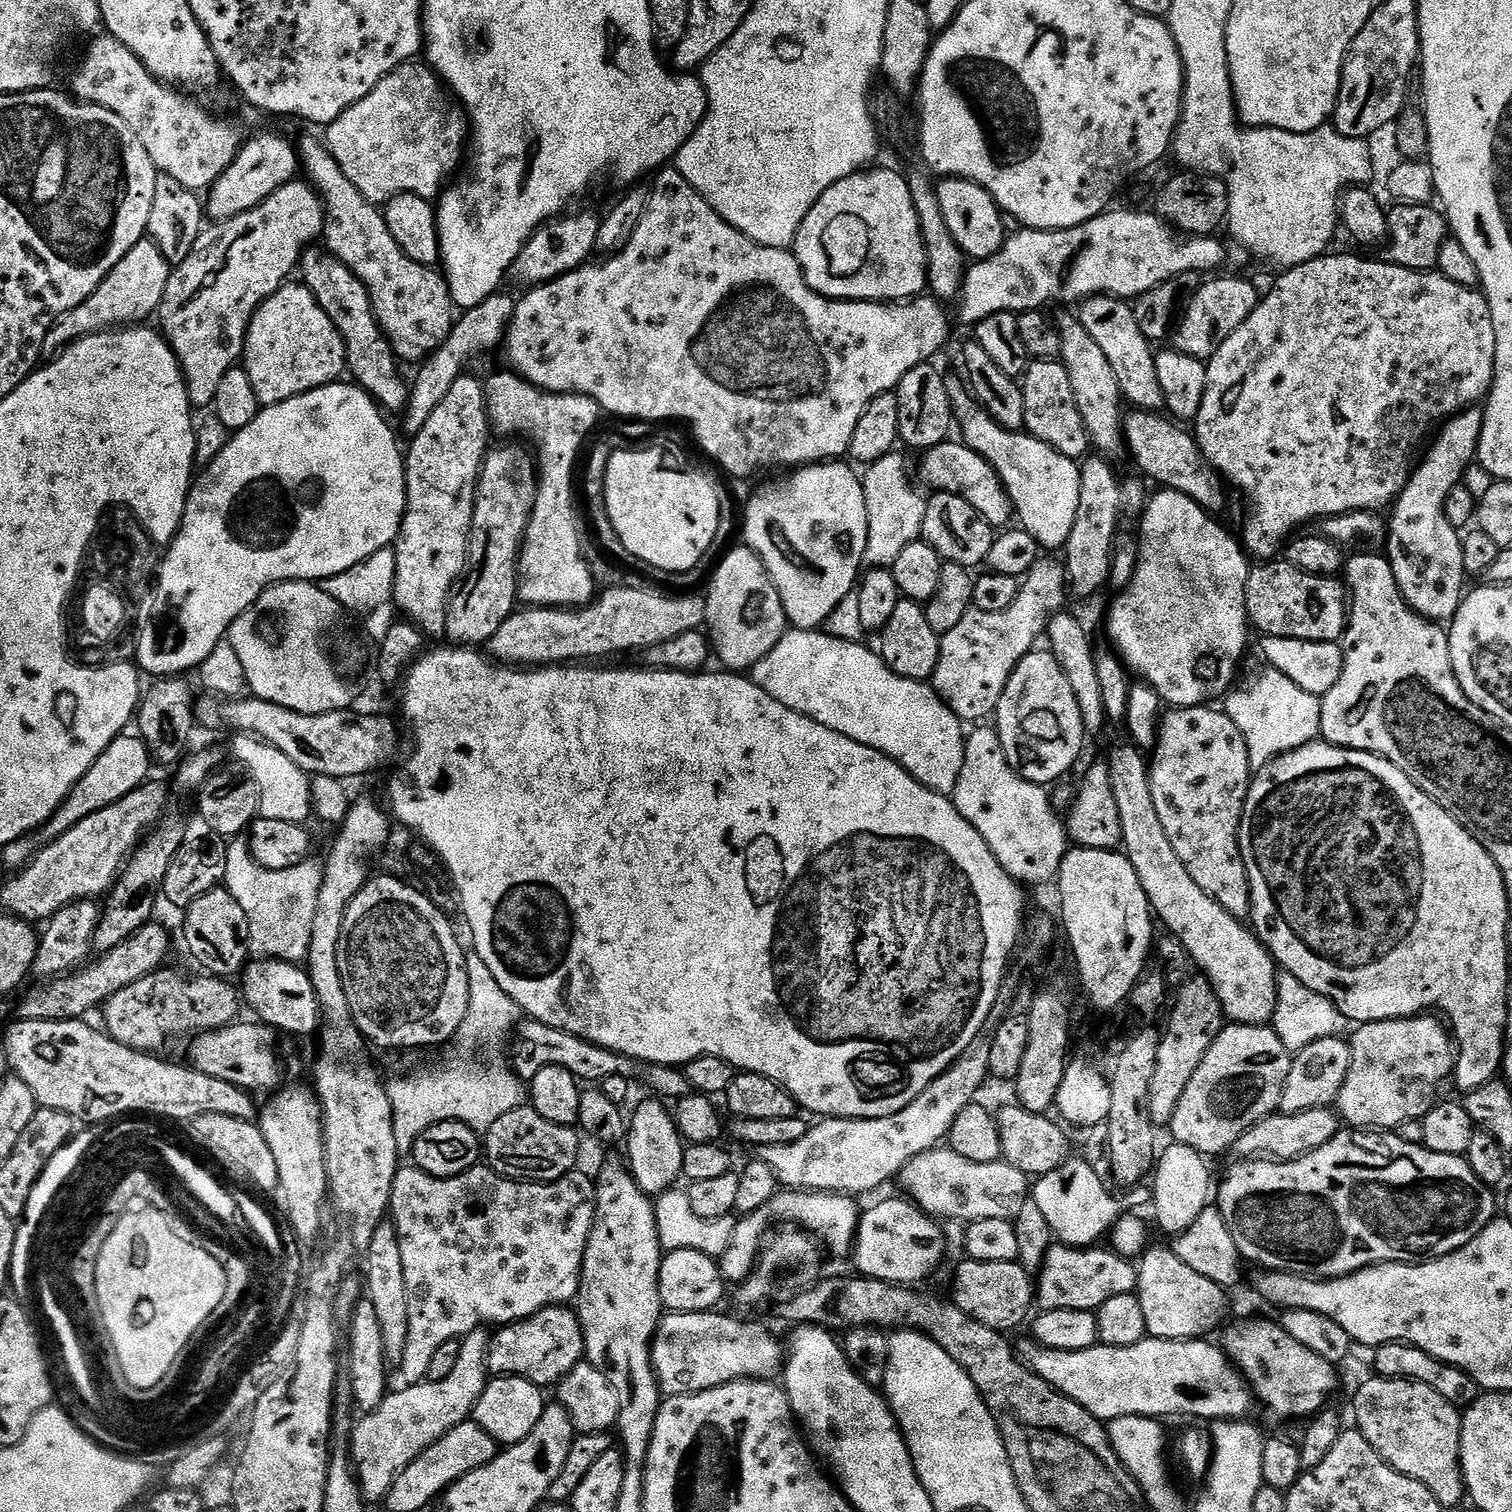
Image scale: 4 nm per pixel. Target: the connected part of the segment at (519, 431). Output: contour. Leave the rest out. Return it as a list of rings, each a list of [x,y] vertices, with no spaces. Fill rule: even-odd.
[[[503,371],[484,380],[491,431],[495,435],[497,432],[498,435],[504,436],[500,438],[536,440],[535,451],[538,453],[536,501],[524,535],[524,545],[520,547],[519,599],[525,605],[537,608],[583,608],[597,595],[598,585],[592,577],[591,563],[580,553],[580,524],[576,521],[576,496],[572,493],[572,475],[575,472],[577,475],[576,459],[580,456],[580,447],[583,446],[584,439],[591,434],[592,427],[599,422],[600,416],[602,417],[602,409],[589,396],[578,396],[574,392],[543,392],[515,372]]]

